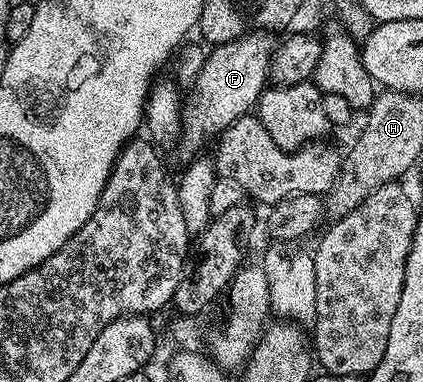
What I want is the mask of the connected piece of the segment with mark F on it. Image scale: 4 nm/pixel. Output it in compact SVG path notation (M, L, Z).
M265 31L249 33L246 37L214 45L206 52L203 69L195 83L188 86L181 103L179 146L185 159L200 154L209 136L219 135L256 106L269 81L269 60L275 48L275 41L269 37L272 36Z

